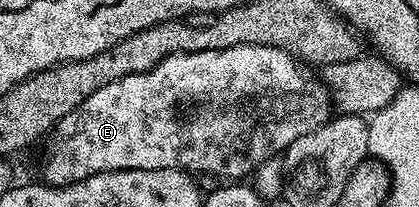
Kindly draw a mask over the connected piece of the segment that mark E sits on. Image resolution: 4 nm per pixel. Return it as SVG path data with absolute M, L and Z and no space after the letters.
M241 44L231 48L217 48L216 50L200 50L199 52L178 52L174 56L164 58L152 70L140 74L128 74L128 78L120 78L116 82L108 82L108 86L100 86L80 106L76 106L66 117L59 120L56 125L58 137L54 140L54 152L46 156L42 164L41 179L51 186L59 184L71 184L77 180L96 174L97 172L111 172L120 168L132 168L134 170L158 170L160 168L180 168L187 174L199 174L207 172L210 176L226 176L227 181L238 182L248 177L263 162L271 159L275 154L285 153L286 148L296 138L306 136L312 130L316 130L327 120L331 119L332 93L325 83L317 75L314 76L304 67L303 61L291 52L285 52L283 48L273 48L264 44Z

